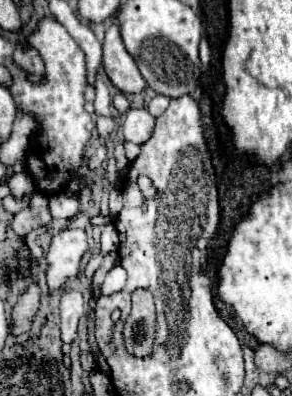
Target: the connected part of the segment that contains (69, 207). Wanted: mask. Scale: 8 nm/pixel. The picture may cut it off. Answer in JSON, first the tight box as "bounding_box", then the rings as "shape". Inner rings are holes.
{"bounding_box":[49,196,79,218],"shape":[[[52,196],[49,200],[49,210],[53,218],[71,218],[79,211],[79,199],[77,197]]]}

